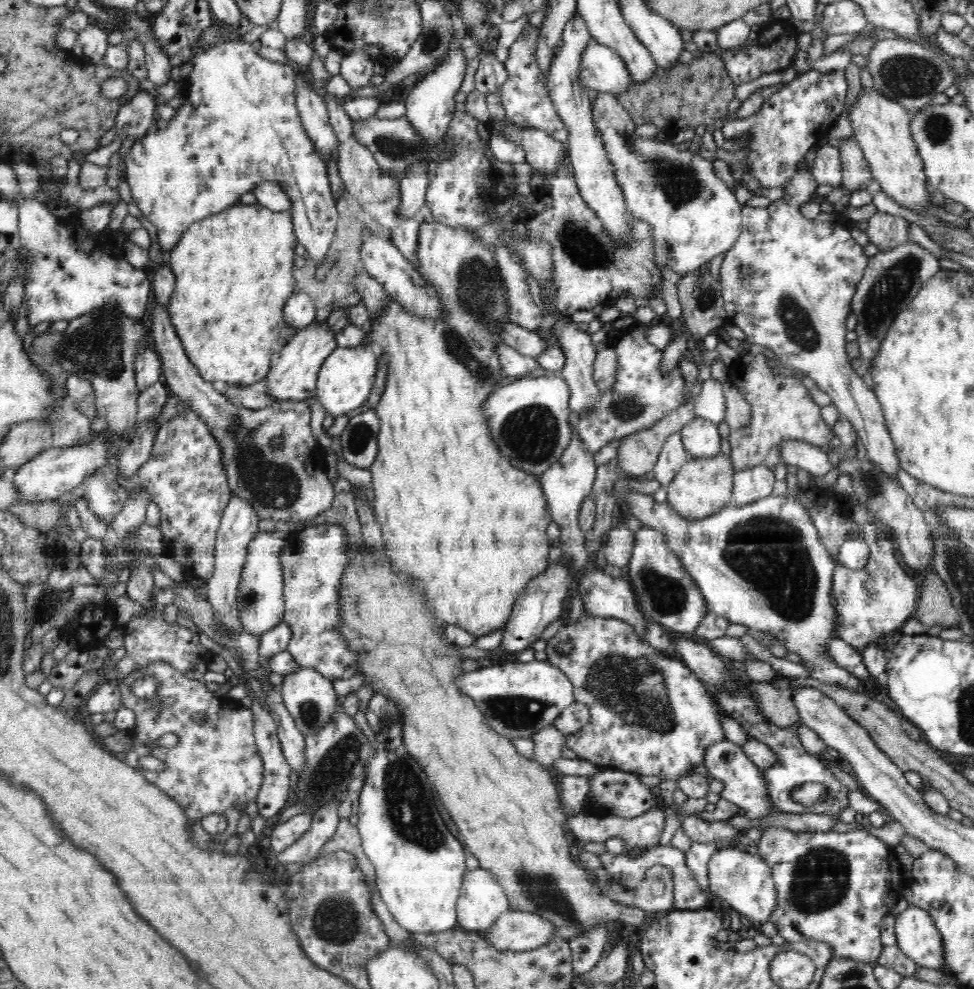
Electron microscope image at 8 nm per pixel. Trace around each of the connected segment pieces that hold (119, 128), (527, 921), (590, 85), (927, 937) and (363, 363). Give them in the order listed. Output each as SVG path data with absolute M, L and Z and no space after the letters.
M140 89L127 103L124 103L116 115L115 138L124 140L128 136L142 138L146 135L150 125L157 122L154 102L153 95Z
M508 910L498 918L497 922L494 922L493 926L490 926L490 929L482 932L482 935L485 935L486 942L489 942L489 945L498 951L519 952L544 946L544 944L554 938L555 932L556 927L554 927L554 923L542 919L541 915L525 911Z
M594 38L586 44L580 56L579 80L585 90L598 90L620 96L633 85L629 69L615 50Z
M909 906L896 917L897 945L914 965L938 969L944 964L942 935L926 910Z
M376 345L357 347L338 347L322 365L316 382L316 395L326 412L334 419L337 416L349 415L359 406L364 405L368 394L372 392L376 374L381 369Z

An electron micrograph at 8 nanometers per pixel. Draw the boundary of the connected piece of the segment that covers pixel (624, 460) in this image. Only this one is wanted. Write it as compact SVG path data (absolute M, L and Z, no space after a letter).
M686 402L650 429L620 439L616 461L621 472L627 478L643 478L653 470L666 440L690 424L694 416L694 404Z

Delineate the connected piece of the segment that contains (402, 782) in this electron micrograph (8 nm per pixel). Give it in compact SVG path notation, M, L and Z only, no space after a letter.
M375 751L367 762L365 780L359 796L358 829L364 854L376 871L376 886L390 913L409 933L442 933L457 928L456 904L467 872L464 846L454 838L443 818L451 818L438 791L408 753Z

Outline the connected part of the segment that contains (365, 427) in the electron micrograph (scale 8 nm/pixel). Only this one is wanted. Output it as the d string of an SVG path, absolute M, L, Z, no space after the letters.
M375 410L353 416L340 436L344 460L356 468L370 469L379 454L380 430L381 419Z

